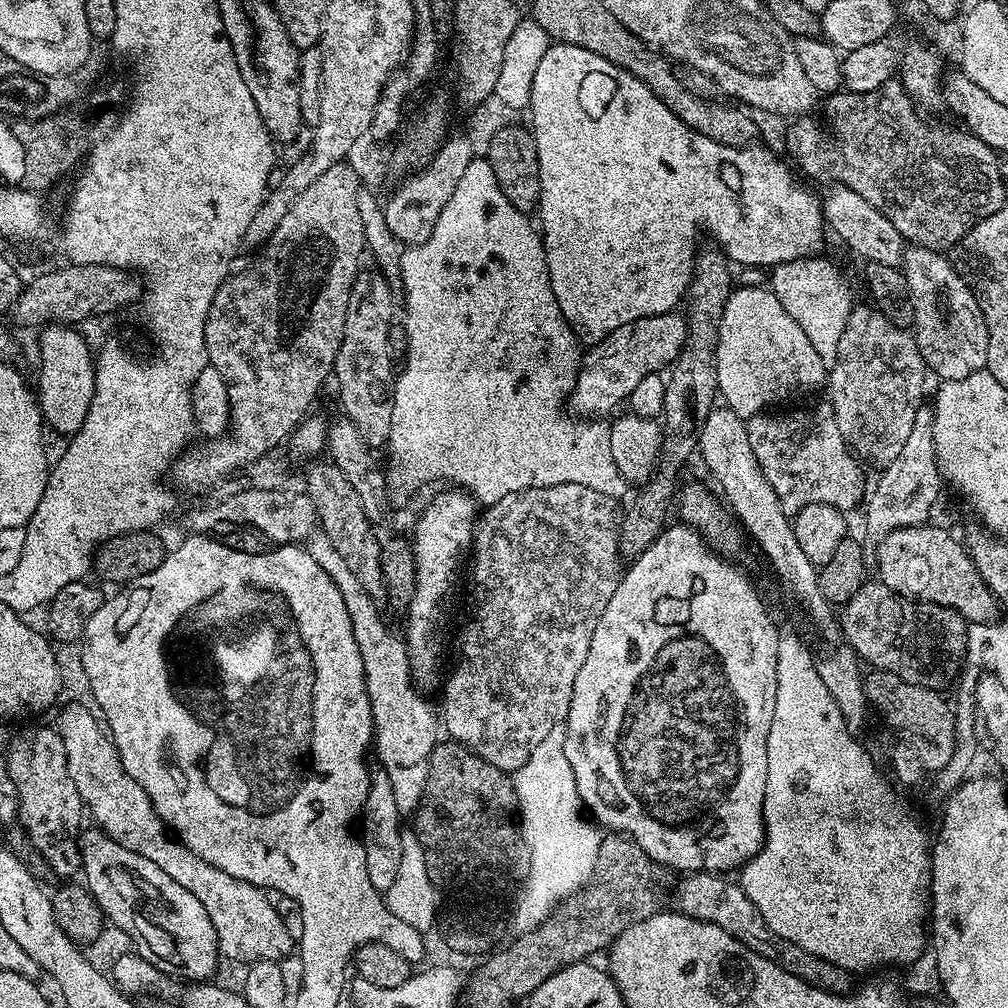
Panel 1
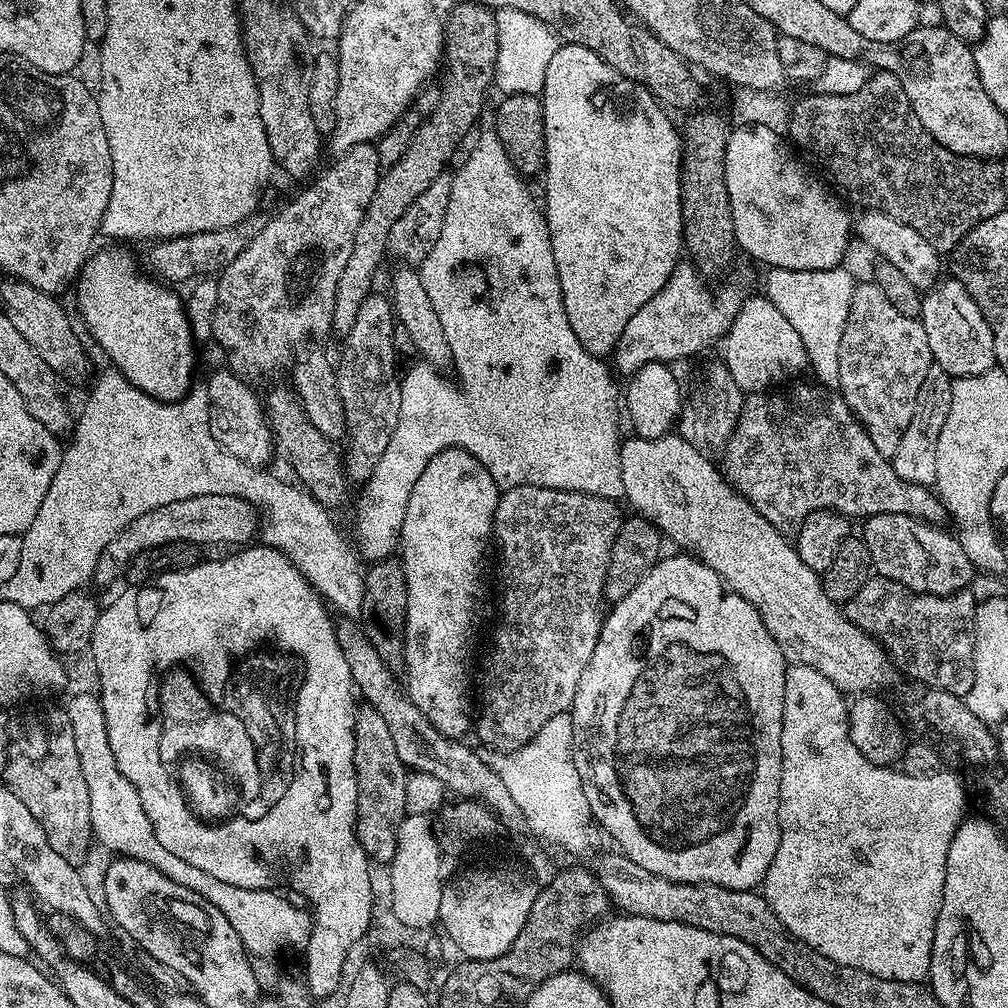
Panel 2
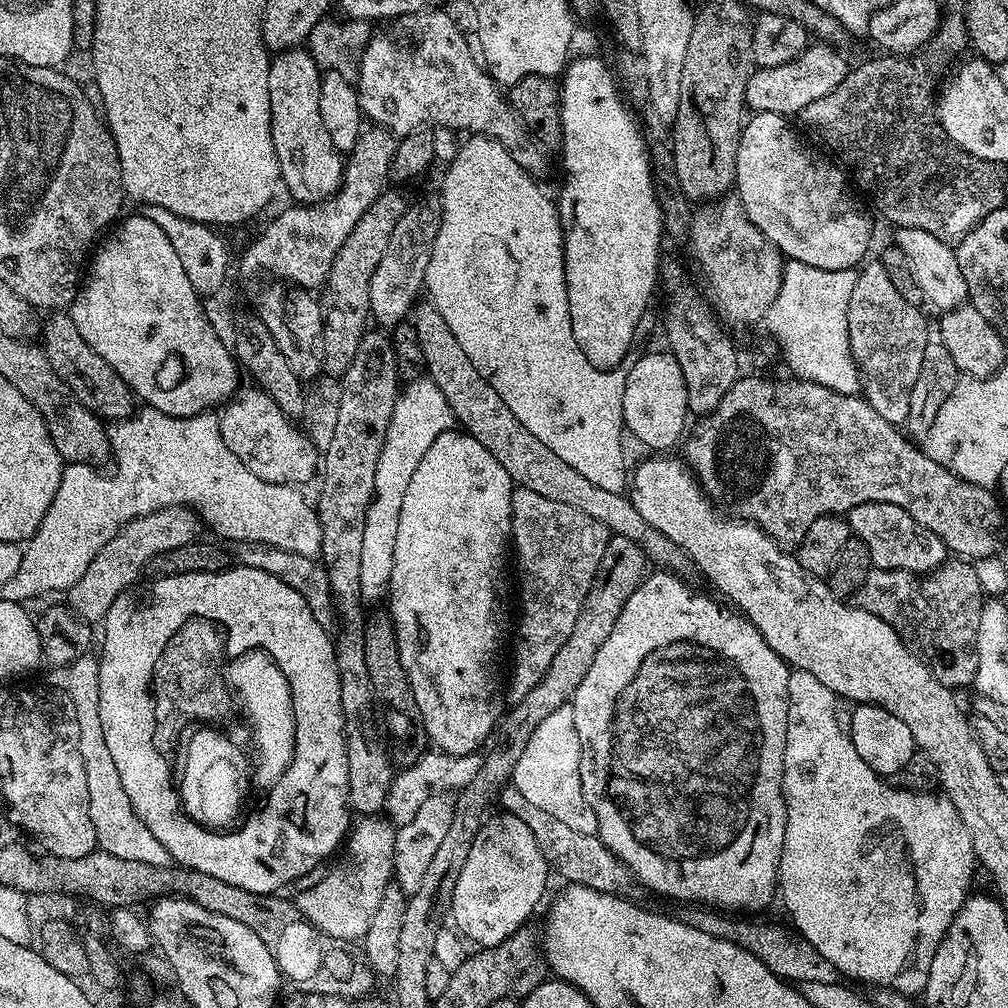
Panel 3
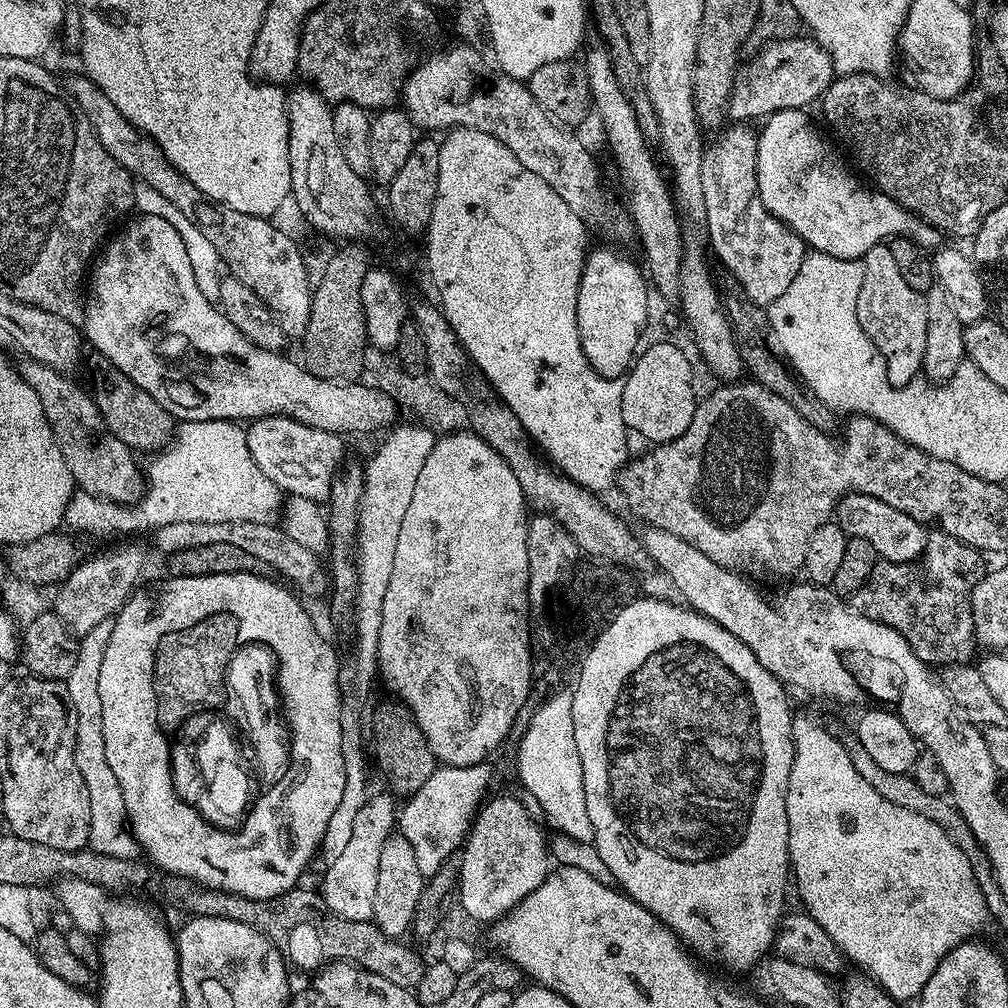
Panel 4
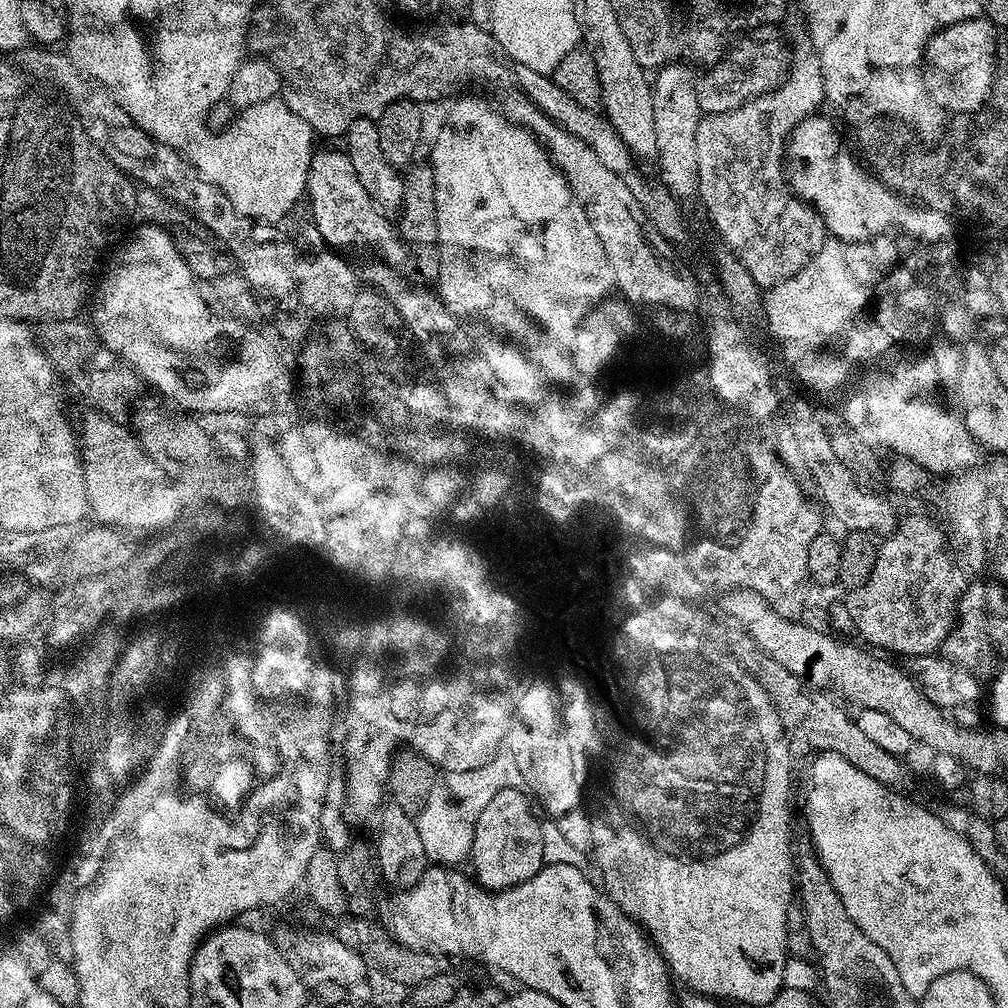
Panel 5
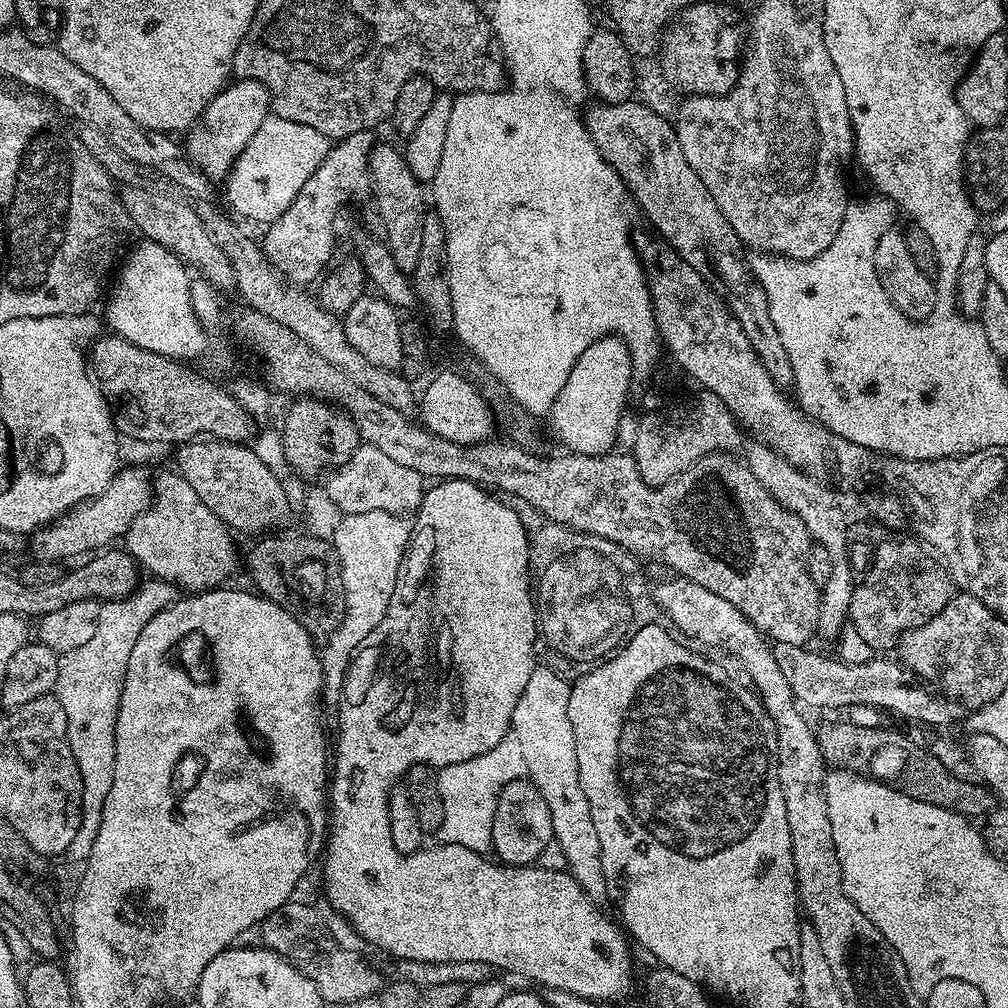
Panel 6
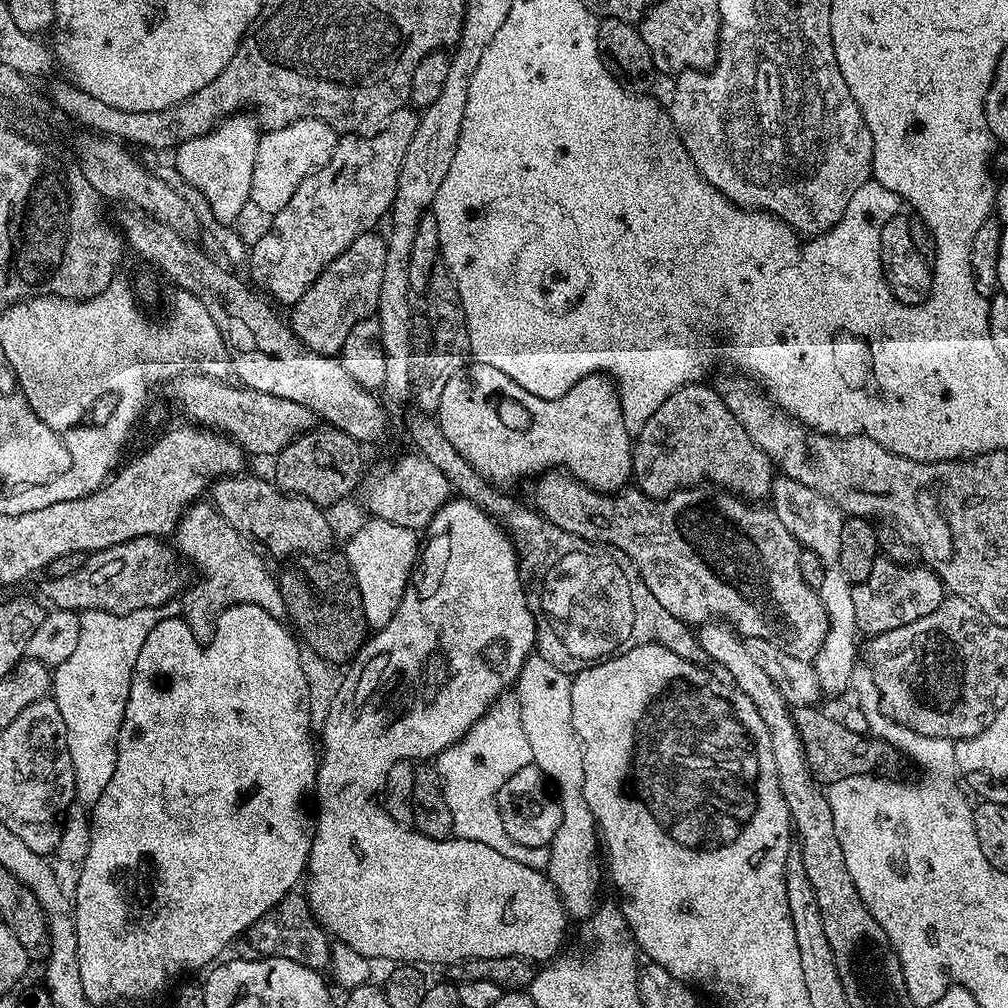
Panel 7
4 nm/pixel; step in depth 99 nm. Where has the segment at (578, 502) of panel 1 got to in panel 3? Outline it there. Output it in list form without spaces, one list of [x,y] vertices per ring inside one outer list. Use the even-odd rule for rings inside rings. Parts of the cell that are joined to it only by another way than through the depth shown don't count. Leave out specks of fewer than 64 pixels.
[[[519,486],[512,490],[512,538],[511,547],[516,548],[516,568],[520,571],[520,625],[516,628],[516,649],[512,652],[512,692],[513,697],[527,695],[554,662],[554,656],[574,630],[574,622],[578,622],[578,614],[582,610],[582,602],[586,602],[586,594],[596,577],[598,566],[602,562],[602,554],[606,554],[606,546],[610,533],[602,522],[582,514],[582,510],[574,510],[574,506],[562,506],[562,502],[553,502],[551,498],[542,498],[542,494],[534,494],[534,490],[526,490]]]

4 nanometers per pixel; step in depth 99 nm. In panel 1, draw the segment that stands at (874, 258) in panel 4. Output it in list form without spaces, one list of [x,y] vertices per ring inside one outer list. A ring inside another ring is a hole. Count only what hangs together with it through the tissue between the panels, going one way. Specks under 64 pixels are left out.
[[[875,306],[868,308],[853,307],[850,318],[846,322],[846,330],[840,332],[838,338],[838,354],[830,365],[826,381],[827,399],[834,410],[834,418],[838,422],[838,430],[842,430],[842,438],[848,447],[861,461],[869,460],[882,470],[902,450],[906,438],[910,438],[910,429],[914,426],[914,414],[922,406],[920,400],[924,396],[924,376],[926,365],[916,345],[916,337],[908,328],[900,328]]]

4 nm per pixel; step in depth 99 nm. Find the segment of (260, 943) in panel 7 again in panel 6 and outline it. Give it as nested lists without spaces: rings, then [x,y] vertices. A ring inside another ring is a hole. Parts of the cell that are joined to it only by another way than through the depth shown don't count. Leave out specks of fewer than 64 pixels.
[[[293,898],[288,903],[278,906],[258,925],[258,933],[263,947],[271,952],[277,952],[282,959],[290,962],[318,990],[321,1001],[325,1005],[340,1004],[346,1006],[351,1000],[376,996],[381,991],[382,979],[363,959],[363,955],[347,952],[338,946],[328,928],[324,917],[308,904],[299,904],[299,899]]]

